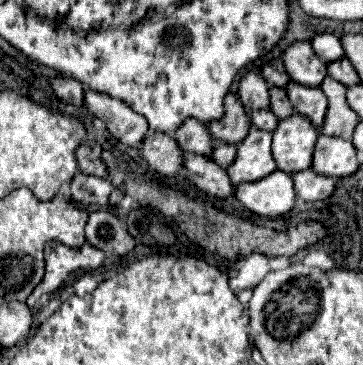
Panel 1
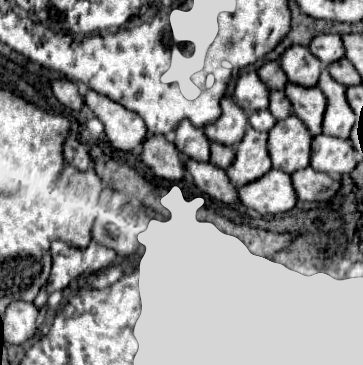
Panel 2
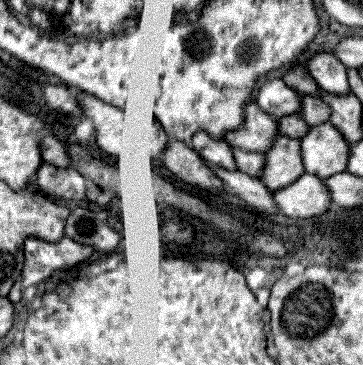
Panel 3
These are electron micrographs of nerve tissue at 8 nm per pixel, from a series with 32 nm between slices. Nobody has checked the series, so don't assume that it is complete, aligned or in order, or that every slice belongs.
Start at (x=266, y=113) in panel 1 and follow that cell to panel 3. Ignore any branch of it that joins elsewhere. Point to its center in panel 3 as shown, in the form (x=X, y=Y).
(x=294, y=128)

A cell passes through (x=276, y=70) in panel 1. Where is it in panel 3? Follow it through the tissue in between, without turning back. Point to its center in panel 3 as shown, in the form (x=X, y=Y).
(x=301, y=81)

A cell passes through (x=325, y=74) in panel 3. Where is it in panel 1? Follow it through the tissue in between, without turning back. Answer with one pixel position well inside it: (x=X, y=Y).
(x=300, y=60)

